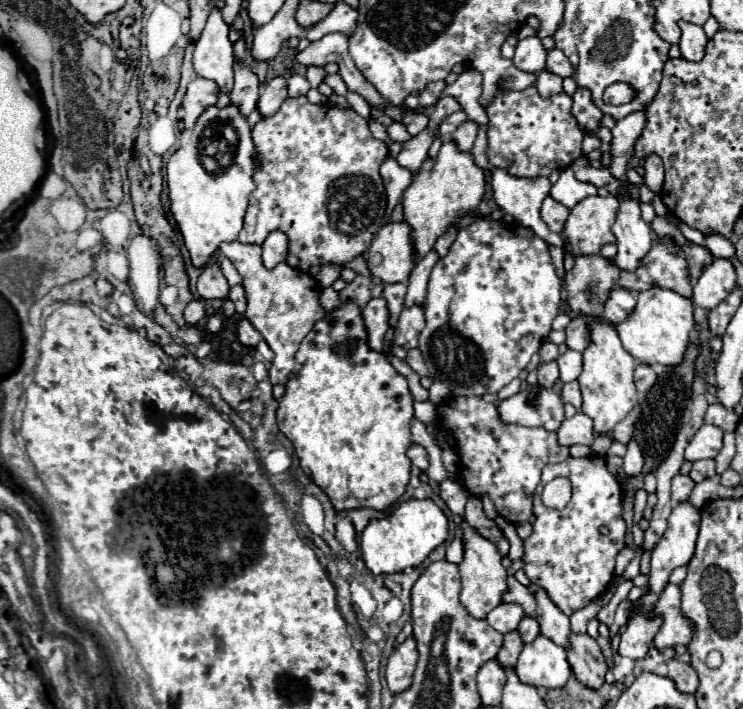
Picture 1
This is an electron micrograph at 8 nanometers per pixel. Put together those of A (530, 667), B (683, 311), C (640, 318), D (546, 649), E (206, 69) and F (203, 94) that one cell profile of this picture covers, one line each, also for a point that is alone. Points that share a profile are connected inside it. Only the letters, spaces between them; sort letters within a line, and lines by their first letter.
A D
B C
E
F

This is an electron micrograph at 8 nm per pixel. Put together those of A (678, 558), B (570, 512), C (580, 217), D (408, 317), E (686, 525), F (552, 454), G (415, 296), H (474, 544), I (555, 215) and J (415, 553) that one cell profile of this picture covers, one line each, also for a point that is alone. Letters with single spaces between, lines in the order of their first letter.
A E
B
C
D
F
G
H
I
J

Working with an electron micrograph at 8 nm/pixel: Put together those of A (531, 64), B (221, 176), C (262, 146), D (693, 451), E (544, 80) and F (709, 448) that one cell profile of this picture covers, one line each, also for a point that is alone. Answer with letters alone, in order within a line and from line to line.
A
B
C
D F
E

